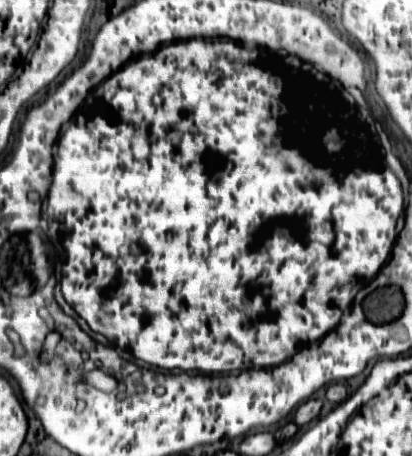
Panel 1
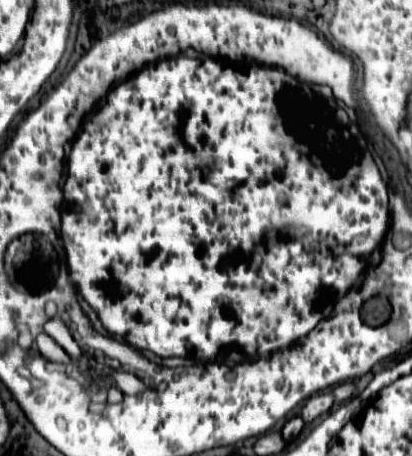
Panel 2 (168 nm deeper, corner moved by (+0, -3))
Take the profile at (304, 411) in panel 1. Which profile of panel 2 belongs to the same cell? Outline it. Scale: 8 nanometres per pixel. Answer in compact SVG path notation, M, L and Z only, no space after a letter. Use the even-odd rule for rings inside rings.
M331 393L313 395L313 397L311 397L311 399L305 403L305 407L303 407L303 411L301 411L303 421L305 421L305 423L315 421L319 415L323 415L323 413L327 413L327 411L331 409L333 401L335 401L335 397L333 397Z

